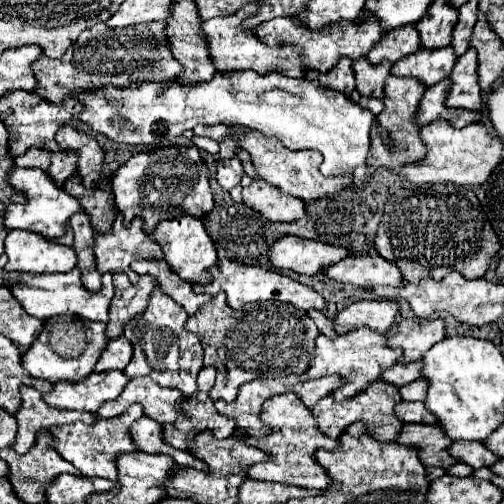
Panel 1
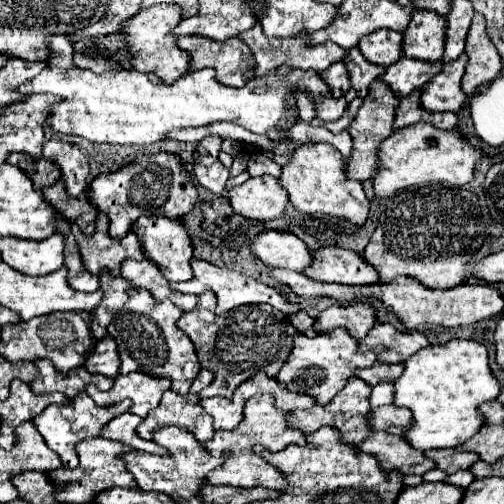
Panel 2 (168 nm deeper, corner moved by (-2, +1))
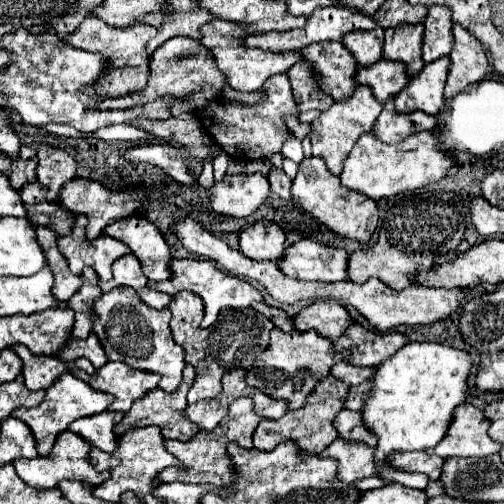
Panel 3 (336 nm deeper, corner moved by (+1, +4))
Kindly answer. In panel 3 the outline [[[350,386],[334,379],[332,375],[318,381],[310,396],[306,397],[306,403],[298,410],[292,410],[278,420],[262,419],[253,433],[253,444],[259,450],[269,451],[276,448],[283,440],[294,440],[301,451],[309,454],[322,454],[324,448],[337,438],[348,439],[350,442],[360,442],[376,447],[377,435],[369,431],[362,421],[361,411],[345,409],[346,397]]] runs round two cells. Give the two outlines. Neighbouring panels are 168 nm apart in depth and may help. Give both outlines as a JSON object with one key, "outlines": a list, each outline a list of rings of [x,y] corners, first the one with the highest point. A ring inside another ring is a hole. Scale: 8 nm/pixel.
{"outlines":[[[[332,375],[318,381],[310,396],[306,397],[306,403],[298,410],[292,410],[278,420],[262,419],[253,433],[253,444],[259,450],[269,451],[276,448],[283,440],[294,440],[301,451],[309,454],[322,454],[324,448],[337,438],[338,432],[334,427],[334,417],[345,409],[346,397],[350,386],[334,379]]],[[[340,410],[334,417],[334,427],[337,429],[341,439],[348,439],[350,442],[360,442],[376,447],[377,435],[369,431],[362,421],[361,411]]]]}

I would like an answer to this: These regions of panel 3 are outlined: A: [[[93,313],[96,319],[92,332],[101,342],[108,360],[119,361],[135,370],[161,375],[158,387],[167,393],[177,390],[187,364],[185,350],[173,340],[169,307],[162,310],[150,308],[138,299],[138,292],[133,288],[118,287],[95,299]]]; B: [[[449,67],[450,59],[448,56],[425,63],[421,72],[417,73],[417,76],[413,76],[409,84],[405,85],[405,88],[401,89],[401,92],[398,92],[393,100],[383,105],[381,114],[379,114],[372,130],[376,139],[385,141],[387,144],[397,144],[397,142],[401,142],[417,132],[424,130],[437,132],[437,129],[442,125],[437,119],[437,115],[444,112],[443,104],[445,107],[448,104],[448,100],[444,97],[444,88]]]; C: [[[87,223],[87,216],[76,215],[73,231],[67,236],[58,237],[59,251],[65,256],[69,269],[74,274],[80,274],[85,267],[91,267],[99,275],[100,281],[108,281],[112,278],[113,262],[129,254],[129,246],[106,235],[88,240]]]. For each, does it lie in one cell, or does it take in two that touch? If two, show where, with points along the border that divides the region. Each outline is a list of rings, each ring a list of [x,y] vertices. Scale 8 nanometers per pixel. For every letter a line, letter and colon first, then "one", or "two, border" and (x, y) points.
A: one
B: two, border (393, 100), (393, 106), (398, 111), (420, 110), (436, 115)
C: one

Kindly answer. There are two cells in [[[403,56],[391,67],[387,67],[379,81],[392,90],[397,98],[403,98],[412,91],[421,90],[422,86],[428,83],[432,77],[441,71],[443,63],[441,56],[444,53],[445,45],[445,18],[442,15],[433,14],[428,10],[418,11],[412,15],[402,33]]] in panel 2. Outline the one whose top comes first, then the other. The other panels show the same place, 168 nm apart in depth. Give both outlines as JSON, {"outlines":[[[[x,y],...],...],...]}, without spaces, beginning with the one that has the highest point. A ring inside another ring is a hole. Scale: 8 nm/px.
{"outlines":[[[[428,10],[412,15],[402,33],[403,56],[420,62],[441,62],[445,45],[445,18]]],[[[402,56],[391,67],[386,68],[379,81],[388,86],[394,96],[403,98],[412,91],[421,90],[423,85],[441,71],[442,65],[441,62],[420,62],[419,59]]]]}

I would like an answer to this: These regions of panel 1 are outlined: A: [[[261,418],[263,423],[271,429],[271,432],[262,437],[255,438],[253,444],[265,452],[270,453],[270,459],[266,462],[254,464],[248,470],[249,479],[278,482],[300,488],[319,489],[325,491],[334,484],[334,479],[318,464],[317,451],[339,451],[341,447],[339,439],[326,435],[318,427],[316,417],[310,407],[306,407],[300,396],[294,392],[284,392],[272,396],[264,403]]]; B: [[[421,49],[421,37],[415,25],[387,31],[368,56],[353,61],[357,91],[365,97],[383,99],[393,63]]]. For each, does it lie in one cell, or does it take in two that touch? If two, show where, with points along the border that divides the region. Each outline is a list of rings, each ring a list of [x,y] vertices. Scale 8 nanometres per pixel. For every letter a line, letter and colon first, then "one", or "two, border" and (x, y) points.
A: one
B: two, border (365, 56), (374, 64), (385, 59), (393, 62)

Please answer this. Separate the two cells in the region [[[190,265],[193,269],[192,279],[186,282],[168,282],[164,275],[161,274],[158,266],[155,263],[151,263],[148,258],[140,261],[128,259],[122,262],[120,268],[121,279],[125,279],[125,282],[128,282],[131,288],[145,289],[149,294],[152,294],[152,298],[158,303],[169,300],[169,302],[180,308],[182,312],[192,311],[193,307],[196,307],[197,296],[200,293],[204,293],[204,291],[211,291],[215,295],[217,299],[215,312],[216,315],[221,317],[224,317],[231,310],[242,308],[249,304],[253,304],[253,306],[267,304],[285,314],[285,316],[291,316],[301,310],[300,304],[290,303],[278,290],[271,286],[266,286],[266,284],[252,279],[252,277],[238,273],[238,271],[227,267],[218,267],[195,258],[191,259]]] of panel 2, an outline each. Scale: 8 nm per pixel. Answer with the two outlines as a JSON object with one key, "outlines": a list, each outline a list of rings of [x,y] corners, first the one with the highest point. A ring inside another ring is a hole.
{"outlines":[[[[148,258],[140,261],[125,260],[122,262],[120,271],[121,279],[125,279],[131,288],[145,289],[158,303],[169,300],[182,312],[192,311],[193,307],[196,307],[197,296],[172,290],[158,266],[151,263]]],[[[195,258],[191,259],[190,265],[193,269],[192,279],[186,282],[169,282],[169,286],[178,293],[196,296],[204,293],[204,291],[211,291],[217,299],[215,312],[218,316],[224,317],[227,312],[248,306],[249,304],[253,304],[253,306],[267,304],[285,314],[285,316],[291,316],[293,313],[301,310],[300,304],[290,303],[278,290],[275,290],[271,286],[266,286],[266,284],[252,279],[252,277],[238,273],[238,271],[228,269],[227,267],[218,267]]]]}

